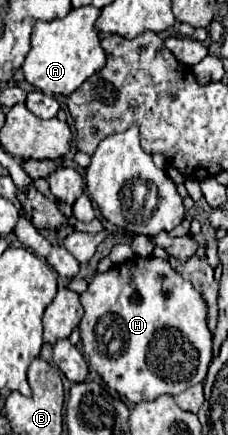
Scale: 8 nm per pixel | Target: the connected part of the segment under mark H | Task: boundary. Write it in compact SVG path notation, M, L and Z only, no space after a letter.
M134 257L106 273L94 275L88 291L80 295L84 317L80 321L82 349L102 381L130 403L156 401L160 395L178 395L206 379L212 361L212 333L208 329L208 305L194 285L182 279L166 259Z

